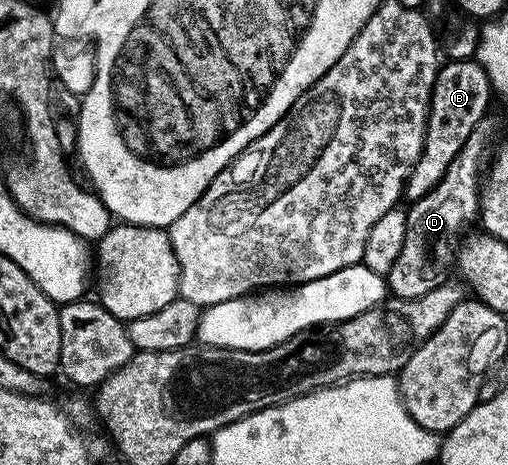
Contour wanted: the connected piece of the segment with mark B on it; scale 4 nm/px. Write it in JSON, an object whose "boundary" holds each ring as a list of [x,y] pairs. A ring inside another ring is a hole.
{"boundary":[[[477,59],[469,61],[447,60],[441,66],[436,75],[434,90],[430,96],[430,114],[426,117],[426,134],[424,135],[424,147],[417,163],[412,167],[412,171],[406,180],[404,197],[407,202],[419,201],[448,171],[448,163],[456,159],[456,151],[464,147],[468,135],[472,135],[472,127],[480,123],[482,117],[487,116],[492,98],[490,80],[480,67]]]}

